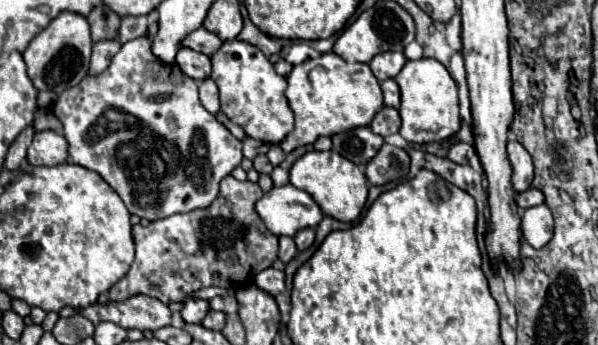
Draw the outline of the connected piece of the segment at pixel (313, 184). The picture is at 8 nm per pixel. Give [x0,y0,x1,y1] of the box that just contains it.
[290,150,368,222]

